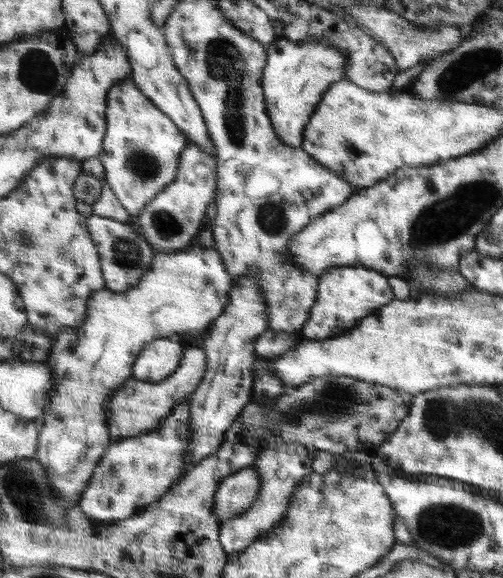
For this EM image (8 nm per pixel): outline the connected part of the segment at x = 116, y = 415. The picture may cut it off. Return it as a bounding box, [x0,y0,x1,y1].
[107,346,207,443]

